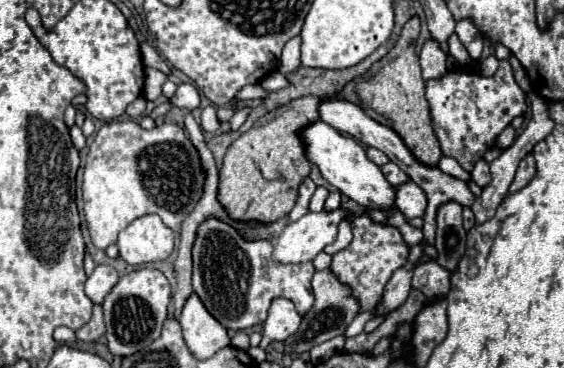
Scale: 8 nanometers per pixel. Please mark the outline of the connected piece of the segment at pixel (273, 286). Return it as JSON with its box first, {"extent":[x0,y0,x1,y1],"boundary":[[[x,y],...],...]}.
{"extent":[192,217,316,331],"boundary":[[[206,217],[198,225],[196,241],[192,245],[192,285],[204,307],[226,329],[242,331],[264,323],[270,303],[278,297],[290,299],[300,315],[312,307],[314,295],[310,279],[316,271],[314,265],[310,261],[298,265],[280,263],[272,259],[272,251],[274,243],[270,239],[248,241],[232,225],[220,221],[218,217]]]}

